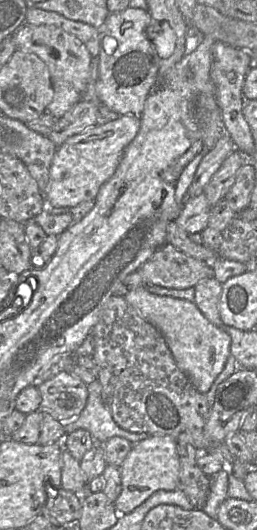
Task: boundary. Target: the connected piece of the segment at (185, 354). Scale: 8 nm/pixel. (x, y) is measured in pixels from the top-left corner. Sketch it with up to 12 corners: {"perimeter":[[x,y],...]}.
{"perimeter":[[124,298],[161,332],[177,366],[206,394],[231,355],[230,335],[194,302]]}

